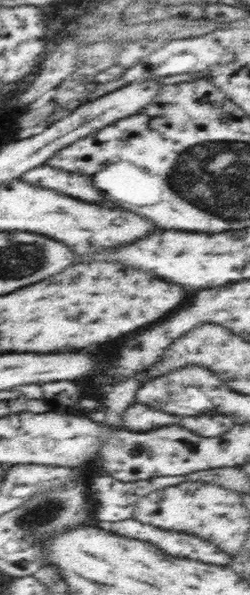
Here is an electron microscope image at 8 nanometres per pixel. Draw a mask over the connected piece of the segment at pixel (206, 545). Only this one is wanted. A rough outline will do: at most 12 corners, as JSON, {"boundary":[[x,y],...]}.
{"boundary":[[136,519],[110,523],[118,535],[150,541],[174,557],[230,565],[230,555],[188,533]]}

